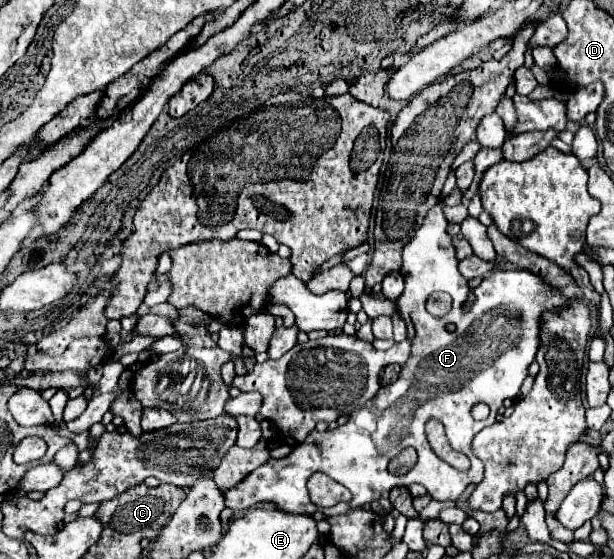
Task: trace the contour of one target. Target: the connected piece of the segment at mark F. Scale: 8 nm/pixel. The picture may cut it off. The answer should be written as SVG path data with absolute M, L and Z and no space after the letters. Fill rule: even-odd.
M436 204L424 218L422 226L416 230L414 238L404 246L402 250L402 274L406 280L404 294L396 300L398 314L406 322L408 328L408 340L412 342L412 354L406 362L406 366L400 372L400 382L396 386L384 386L378 390L378 394L366 402L360 410L356 410L350 420L344 426L338 426L334 430L318 432L312 430L308 438L302 444L296 444L292 452L282 458L282 460L268 460L260 468L256 468L252 474L248 474L236 488L226 490L226 506L230 510L246 510L258 502L272 502L280 510L290 512L290 514L312 514L320 512L324 516L336 516L336 514L346 514L348 510L360 508L364 504L370 504L372 500L378 500L382 492L392 490L394 486L410 486L410 484L422 484L426 486L428 494L436 500L458 500L458 496L466 490L470 484L478 484L484 478L484 464L472 454L472 438L486 426L492 426L496 422L498 408L506 398L516 398L520 394L520 386L524 378L528 376L528 366L534 362L534 356L540 346L540 326L542 326L542 316L544 312L556 312L562 308L568 308L574 298L566 298L560 290L552 288L546 284L540 276L516 268L516 270L496 270L494 276L486 276L482 284L474 290L474 302L470 308L464 308L468 302L468 280L458 272L458 260L456 252L452 246L452 238L446 232L446 218L442 214L440 204ZM432 292L450 292L452 296L452 310L444 318L434 318L432 314L426 312L426 300L430 298ZM446 324L456 324L456 332L448 332ZM484 402L490 406L490 416L486 420L474 420L472 418L472 406ZM430 418L438 418L444 428L448 442L454 450L464 452L472 466L466 472L460 472L440 460L424 434L424 424ZM412 446L418 452L418 462L414 464L412 470L408 470L404 476L394 476L388 472L388 462L398 456L404 448ZM314 472L328 474L332 480L340 482L352 492L352 502L340 502L332 508L318 508L310 502L306 482Z

